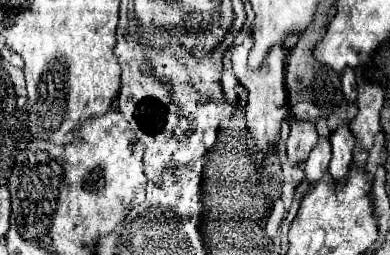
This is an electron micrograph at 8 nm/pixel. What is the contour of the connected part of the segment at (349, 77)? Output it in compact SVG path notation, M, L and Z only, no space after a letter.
M346 69L342 75L342 91L346 101L356 101L356 79L354 79L354 69Z

